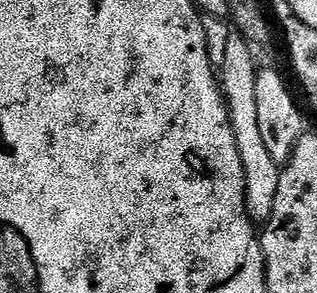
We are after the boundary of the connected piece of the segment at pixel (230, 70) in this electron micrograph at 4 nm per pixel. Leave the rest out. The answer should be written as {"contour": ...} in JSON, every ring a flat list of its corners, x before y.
{"contour":[[236,31,230,32,224,41,224,54,218,57,218,84,224,95,224,103,228,107,228,124,238,147,238,155,244,168,244,207,246,216,253,223,263,223,270,219,274,211,274,195,278,191,281,166,270,159,270,151,266,151,266,143,262,143,262,135,258,128,258,102,254,96,254,83,258,72,258,64,252,58,254,49]]}

